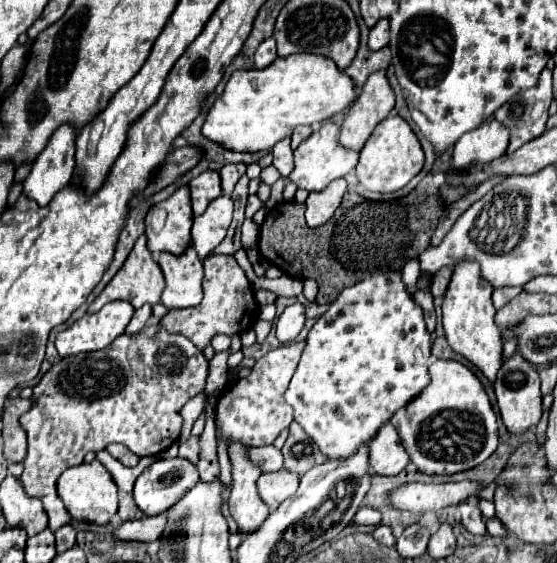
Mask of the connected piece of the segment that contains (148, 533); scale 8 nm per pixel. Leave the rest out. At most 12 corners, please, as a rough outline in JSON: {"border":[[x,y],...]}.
{"border":[[168,511],[122,523],[124,541],[152,543],[162,537]]}

